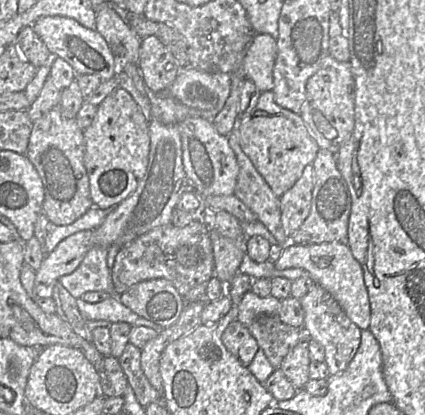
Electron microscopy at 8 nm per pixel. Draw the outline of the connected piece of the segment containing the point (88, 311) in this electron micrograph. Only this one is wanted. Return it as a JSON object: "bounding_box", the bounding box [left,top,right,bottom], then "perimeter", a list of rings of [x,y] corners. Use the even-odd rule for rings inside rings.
{"bounding_box":[77,295,163,332],"perimeter":[[[110,295],[107,299],[98,303],[89,303],[78,298],[77,307],[86,321],[106,320],[111,323],[127,322],[131,326],[146,326],[157,332],[163,329],[161,326],[139,316],[126,307],[117,295]]]}

